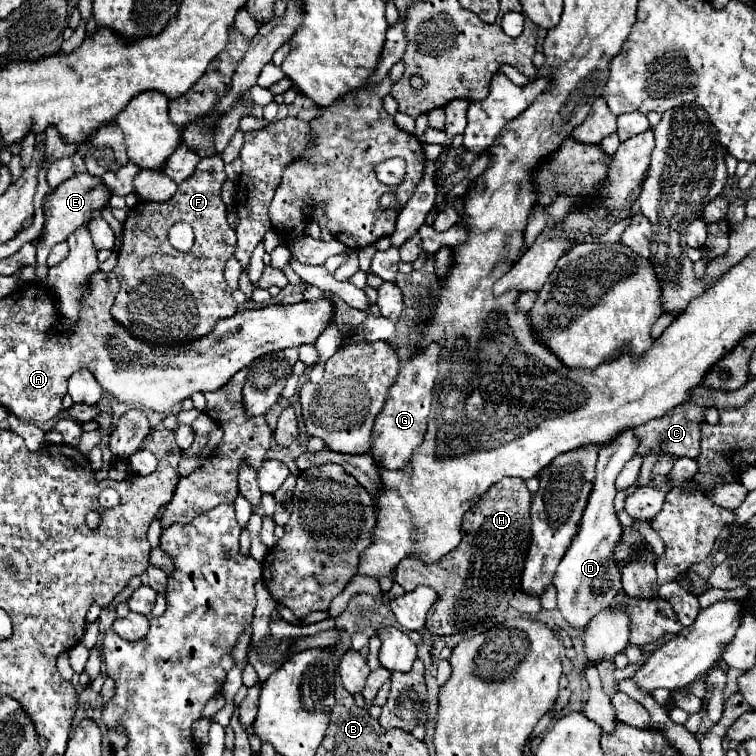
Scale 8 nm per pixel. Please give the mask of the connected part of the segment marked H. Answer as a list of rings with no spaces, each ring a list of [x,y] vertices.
[[[504,478],[496,486],[490,486],[488,492],[472,506],[462,520],[462,542],[448,552],[440,562],[424,564],[420,558],[404,558],[396,568],[398,584],[404,590],[414,590],[420,584],[428,584],[438,592],[438,602],[430,608],[426,616],[426,628],[438,636],[450,636],[482,626],[486,620],[496,618],[508,608],[514,592],[520,588],[520,578],[524,570],[524,560],[530,548],[530,490],[520,478]]]

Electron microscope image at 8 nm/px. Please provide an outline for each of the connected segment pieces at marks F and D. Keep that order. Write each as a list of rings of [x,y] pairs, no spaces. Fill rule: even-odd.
[[[220,156],[204,158],[192,176],[188,176],[174,194],[172,200],[156,204],[140,200],[128,214],[124,222],[124,240],[118,252],[118,264],[114,274],[120,282],[120,292],[112,306],[112,318],[120,320],[128,332],[140,340],[160,346],[176,346],[184,342],[194,342],[196,338],[204,338],[210,334],[220,318],[228,318],[238,312],[238,304],[232,298],[232,290],[224,280],[224,264],[234,254],[236,232],[226,222],[226,206],[220,198],[220,188],[226,180],[224,162]],[[176,222],[188,222],[194,228],[196,240],[188,252],[178,252],[168,242],[168,230]]]
[[[632,430],[622,432],[616,440],[602,446],[598,464],[596,464],[594,490],[592,490],[588,506],[584,510],[580,532],[574,538],[574,542],[570,544],[570,548],[566,550],[562,562],[552,578],[552,584],[556,586],[558,610],[572,628],[578,628],[578,630],[586,628],[588,622],[598,612],[606,610],[612,604],[612,598],[622,590],[620,566],[616,564],[616,556],[614,556],[614,548],[622,538],[622,526],[620,526],[618,516],[612,506],[614,496],[616,496],[614,480],[620,474],[620,470],[624,468],[624,464],[636,454],[636,448],[638,448],[638,440],[634,438]]]

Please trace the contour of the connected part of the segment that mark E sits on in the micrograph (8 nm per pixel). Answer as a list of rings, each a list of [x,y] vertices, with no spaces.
[[[88,172],[84,174],[76,174],[72,176],[68,182],[60,184],[56,190],[52,190],[46,198],[44,198],[44,236],[40,240],[36,240],[36,248],[38,248],[37,265],[35,267],[36,283],[43,287],[47,287],[48,266],[46,264],[48,252],[52,250],[54,244],[64,242],[76,228],[80,228],[82,224],[90,222],[94,218],[94,214],[98,214],[102,208],[108,206],[108,200],[112,196],[112,190],[108,190],[108,186],[102,182],[102,178],[90,176]]]

